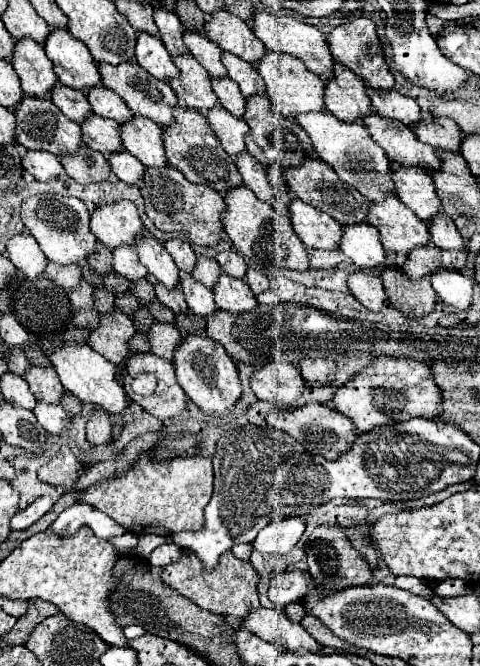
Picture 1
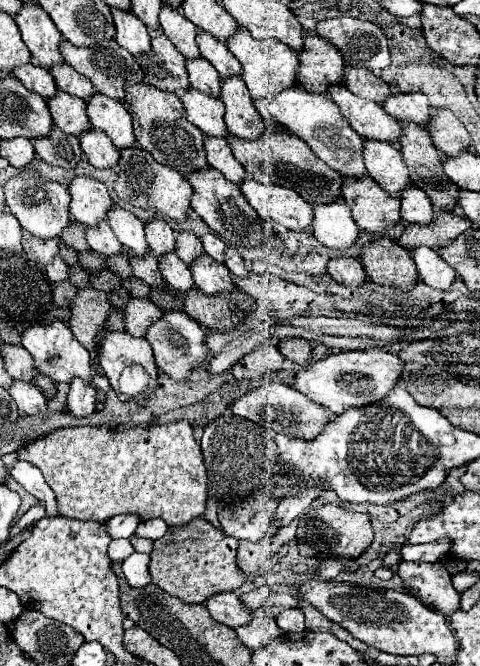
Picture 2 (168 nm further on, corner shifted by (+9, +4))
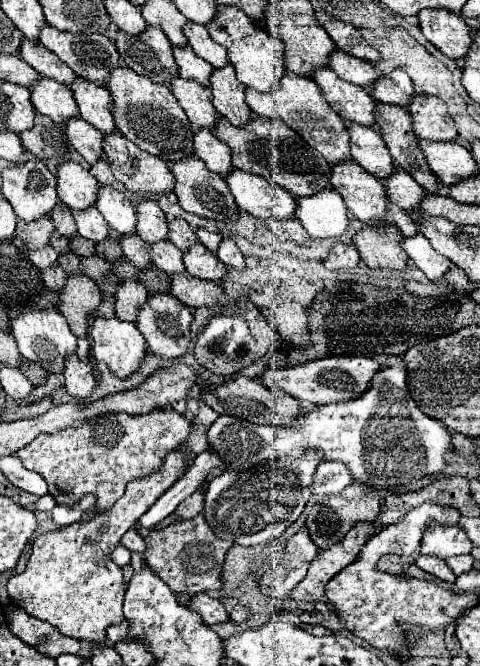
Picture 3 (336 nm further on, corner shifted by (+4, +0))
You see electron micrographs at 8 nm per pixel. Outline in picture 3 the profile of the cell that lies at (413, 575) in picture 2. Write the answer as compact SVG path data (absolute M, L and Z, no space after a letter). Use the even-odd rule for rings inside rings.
M418 555L416 561L414 561L422 571L446 581L446 583L454 583L456 575L452 573L452 569L444 563L444 559L440 557L432 557L432 555Z

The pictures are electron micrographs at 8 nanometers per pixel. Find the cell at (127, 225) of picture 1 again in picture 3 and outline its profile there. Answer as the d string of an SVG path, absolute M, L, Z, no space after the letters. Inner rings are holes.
M64 161L56 171L56 193L62 203L70 209L82 209L94 205L94 195L100 183L90 175L90 171L82 169L74 161Z

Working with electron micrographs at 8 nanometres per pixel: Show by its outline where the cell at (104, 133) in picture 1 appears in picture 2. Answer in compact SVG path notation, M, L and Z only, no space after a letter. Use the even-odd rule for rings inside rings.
M57 91L57 95L53 99L49 99L49 107L51 107L51 115L55 125L67 133L67 135L75 135L79 137L85 131L91 131L91 121L87 117L87 103L71 97L69 93Z

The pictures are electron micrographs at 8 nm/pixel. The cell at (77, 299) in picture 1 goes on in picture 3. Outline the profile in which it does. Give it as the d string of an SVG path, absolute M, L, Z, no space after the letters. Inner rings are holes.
M44 245L44 247L28 253L28 259L30 259L38 269L48 269L54 261L58 261L58 253L56 253L50 245Z

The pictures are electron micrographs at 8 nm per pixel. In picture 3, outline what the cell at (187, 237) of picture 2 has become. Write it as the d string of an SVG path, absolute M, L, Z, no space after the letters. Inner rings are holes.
M176 217L176 219L168 221L168 239L170 239L180 251L186 251L192 243L198 241L194 229L192 229L182 217Z

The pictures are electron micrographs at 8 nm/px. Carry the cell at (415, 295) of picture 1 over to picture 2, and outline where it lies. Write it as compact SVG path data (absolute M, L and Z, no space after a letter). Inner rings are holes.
M389 237L367 243L361 249L361 261L373 283L389 285L399 293L413 291L411 287L419 279L411 253Z

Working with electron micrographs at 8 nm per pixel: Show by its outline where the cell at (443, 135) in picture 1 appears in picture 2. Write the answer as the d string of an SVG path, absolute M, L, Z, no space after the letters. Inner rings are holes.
M425 93L395 95L383 103L383 109L397 121L411 121L415 125L427 125L431 121L431 105Z

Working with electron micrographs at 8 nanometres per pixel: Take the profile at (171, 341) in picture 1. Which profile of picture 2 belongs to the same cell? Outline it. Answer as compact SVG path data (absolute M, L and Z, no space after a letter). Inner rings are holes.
M131 299L125 309L125 329L133 337L145 337L153 321L159 321L163 311L149 299Z

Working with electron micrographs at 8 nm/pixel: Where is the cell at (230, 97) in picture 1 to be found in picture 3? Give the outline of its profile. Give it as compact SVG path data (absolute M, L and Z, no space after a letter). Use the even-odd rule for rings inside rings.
M172 47L174 51L174 61L178 63L178 75L182 79L194 79L202 85L210 85L210 71L212 71L212 65L206 63L204 59L200 59L192 47Z

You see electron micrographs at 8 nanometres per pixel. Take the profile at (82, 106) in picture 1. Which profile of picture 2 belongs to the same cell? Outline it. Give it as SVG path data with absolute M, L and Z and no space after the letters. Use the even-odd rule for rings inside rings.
M29 63L29 67L19 67L17 71L13 71L13 77L17 77L29 91L39 93L43 99L51 99L57 95L53 75L43 67L35 67Z

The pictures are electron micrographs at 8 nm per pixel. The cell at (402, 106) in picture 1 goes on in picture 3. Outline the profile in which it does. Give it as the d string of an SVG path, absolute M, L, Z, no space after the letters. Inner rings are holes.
M334 49L330 53L328 67L332 67L340 79L354 83L354 85L360 85L360 87L374 83L374 79L378 77L376 69L368 61L358 59L342 49Z

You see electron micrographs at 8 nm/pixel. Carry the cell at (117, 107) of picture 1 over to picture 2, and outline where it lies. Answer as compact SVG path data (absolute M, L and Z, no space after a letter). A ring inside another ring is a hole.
M67 63L51 67L49 71L51 71L57 87L61 91L73 95L73 97L79 97L79 99L87 101L87 99L91 99L91 95L97 93L95 87L93 87L93 83L89 79L85 79L81 73L77 73L73 67L69 67Z

